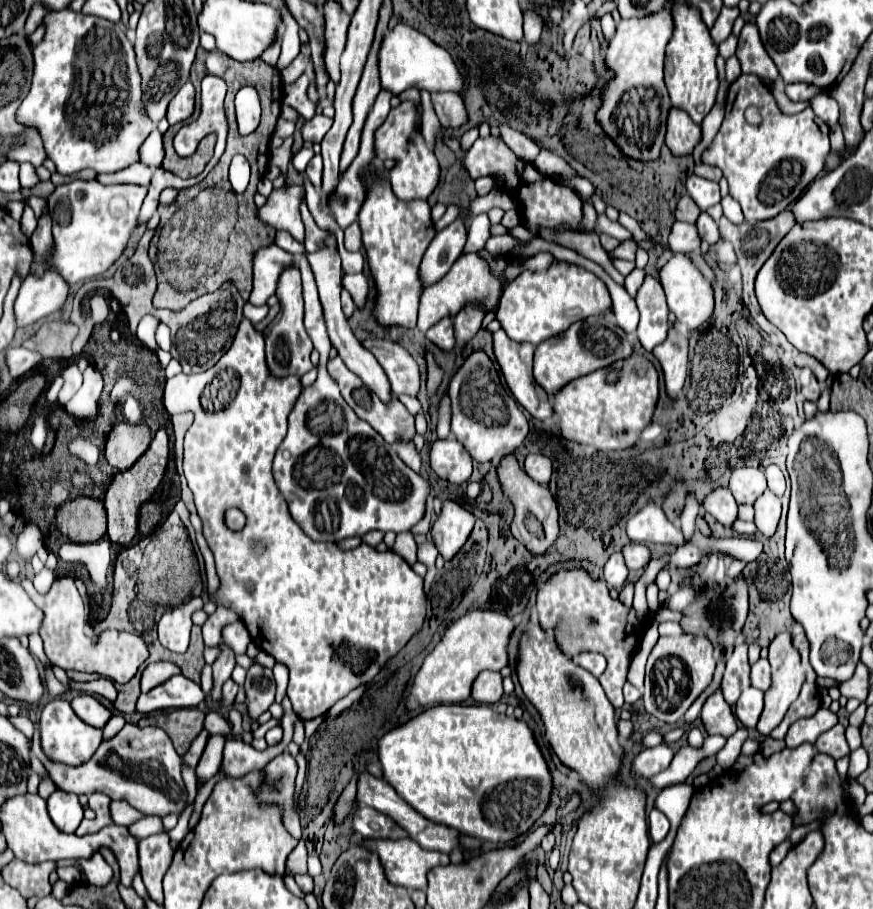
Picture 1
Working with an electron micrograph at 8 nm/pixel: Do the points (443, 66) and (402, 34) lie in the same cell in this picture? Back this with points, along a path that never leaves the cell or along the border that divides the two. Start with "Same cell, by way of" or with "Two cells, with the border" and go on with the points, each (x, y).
Same cell, by way of (410, 59)

